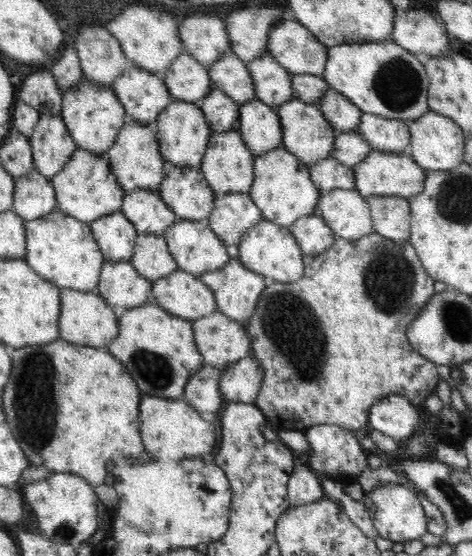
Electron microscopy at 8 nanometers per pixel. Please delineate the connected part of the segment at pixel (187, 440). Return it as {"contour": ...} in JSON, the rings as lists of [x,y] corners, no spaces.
{"contour":[[[145,396],[140,398],[140,415],[141,417],[141,429],[139,429],[139,433],[141,433],[141,437],[143,437],[143,447],[145,451],[149,453],[152,459],[155,459],[155,463],[173,463],[173,469],[175,469],[175,463],[179,461],[179,459],[185,458],[210,458],[210,454],[217,449],[217,433],[215,433],[215,427],[211,421],[211,418],[204,416],[197,412],[193,406],[190,406],[188,402],[184,403],[183,401],[178,400],[170,400],[162,397],[153,397],[153,396]]]}

